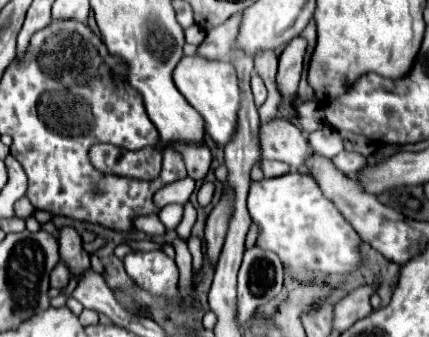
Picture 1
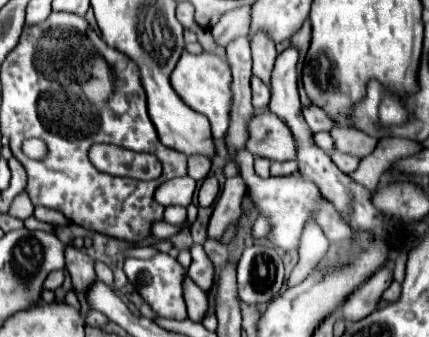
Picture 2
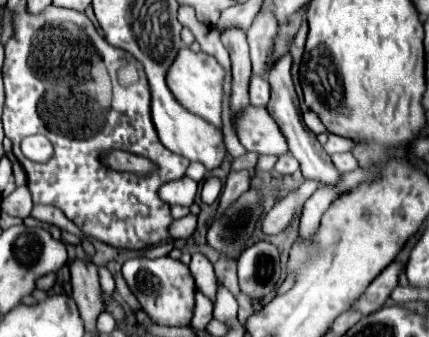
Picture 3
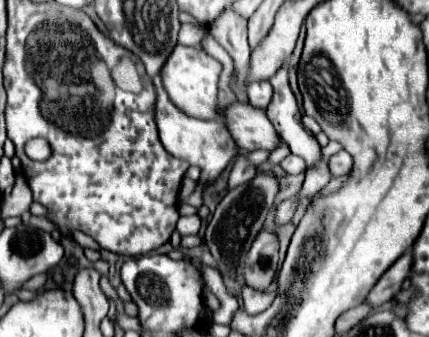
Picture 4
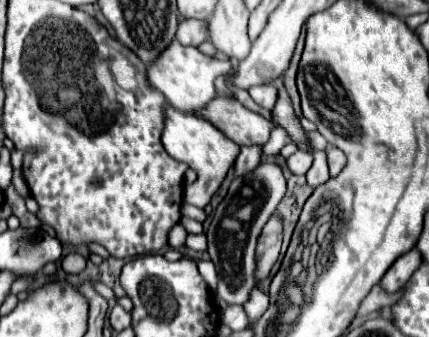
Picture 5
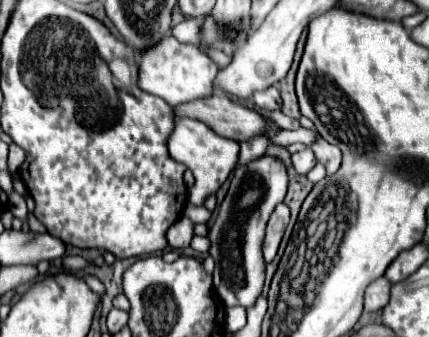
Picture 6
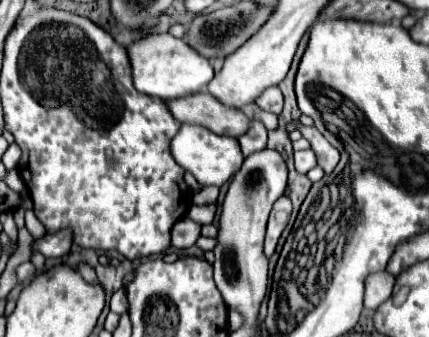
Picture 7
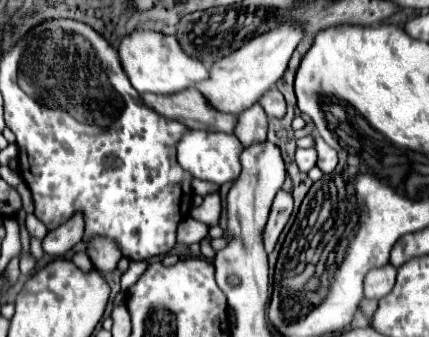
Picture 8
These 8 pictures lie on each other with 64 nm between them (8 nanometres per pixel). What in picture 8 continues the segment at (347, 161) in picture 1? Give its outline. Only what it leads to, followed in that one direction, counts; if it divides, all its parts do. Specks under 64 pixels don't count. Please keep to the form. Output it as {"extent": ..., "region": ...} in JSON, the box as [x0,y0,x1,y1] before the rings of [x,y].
{"extent":[312,134,338,174],"region":[[[312,134],[316,138],[316,150],[318,150],[318,168],[324,172],[324,174],[330,174],[336,164],[338,164],[338,154],[334,148],[330,148],[328,144],[324,144],[324,140],[320,138],[320,134]]]}

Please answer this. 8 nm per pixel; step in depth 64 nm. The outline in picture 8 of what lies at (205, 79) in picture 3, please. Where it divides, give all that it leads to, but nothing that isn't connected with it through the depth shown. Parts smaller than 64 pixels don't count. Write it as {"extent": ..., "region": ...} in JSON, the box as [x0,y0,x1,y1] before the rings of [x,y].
{"extent":[118,30,208,94],"region":[[[154,30],[130,32],[124,40],[120,40],[118,56],[124,68],[124,74],[140,94],[144,92],[176,94],[190,88],[194,82],[208,78],[208,68],[200,60],[194,60],[188,54],[184,54],[184,50],[180,48],[174,36],[166,36]]]}

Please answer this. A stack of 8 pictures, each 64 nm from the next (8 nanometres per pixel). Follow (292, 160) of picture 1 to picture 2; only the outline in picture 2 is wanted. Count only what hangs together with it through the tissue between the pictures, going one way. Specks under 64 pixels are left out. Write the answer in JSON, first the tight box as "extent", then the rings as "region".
{"extent":[248,108,296,160],"region":[[[268,108],[258,110],[248,124],[248,152],[268,160],[294,160],[296,144],[288,126]]]}

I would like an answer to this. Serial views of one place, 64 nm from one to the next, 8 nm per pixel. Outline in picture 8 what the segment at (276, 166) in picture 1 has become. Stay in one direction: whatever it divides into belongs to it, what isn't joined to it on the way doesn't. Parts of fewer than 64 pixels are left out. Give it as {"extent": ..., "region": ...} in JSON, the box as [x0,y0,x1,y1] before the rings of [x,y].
{"extent":[296,148,318,172],"region":[[[298,148],[296,150],[296,164],[298,164],[298,168],[302,172],[308,172],[310,168],[314,168],[316,166],[316,160],[318,160],[318,154],[316,154],[314,148],[306,148],[306,150]]]}

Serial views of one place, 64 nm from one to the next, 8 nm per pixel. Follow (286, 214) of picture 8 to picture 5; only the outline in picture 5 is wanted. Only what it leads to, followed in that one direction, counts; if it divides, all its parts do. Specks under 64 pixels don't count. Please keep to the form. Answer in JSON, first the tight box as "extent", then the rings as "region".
{"extent":[256,214,282,282],"region":[[[274,214],[268,224],[264,226],[262,230],[262,236],[258,240],[258,272],[256,272],[256,278],[258,282],[262,282],[272,264],[278,260],[278,254],[280,254],[280,244],[282,244],[282,216]]]}

